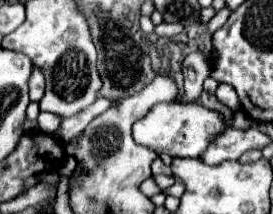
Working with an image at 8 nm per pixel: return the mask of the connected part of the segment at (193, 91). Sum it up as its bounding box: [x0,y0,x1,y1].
[183,52,209,102]

